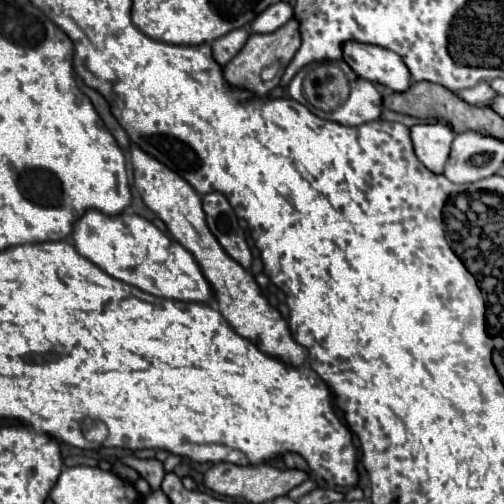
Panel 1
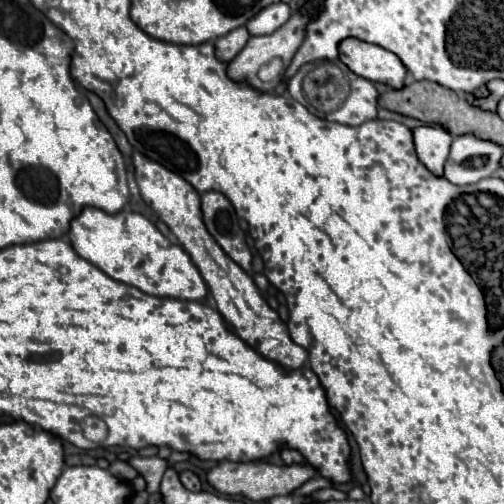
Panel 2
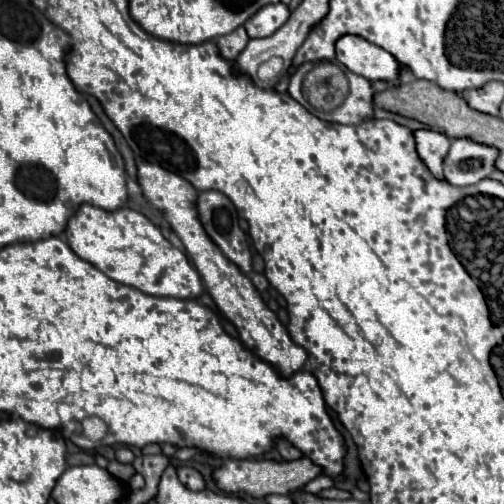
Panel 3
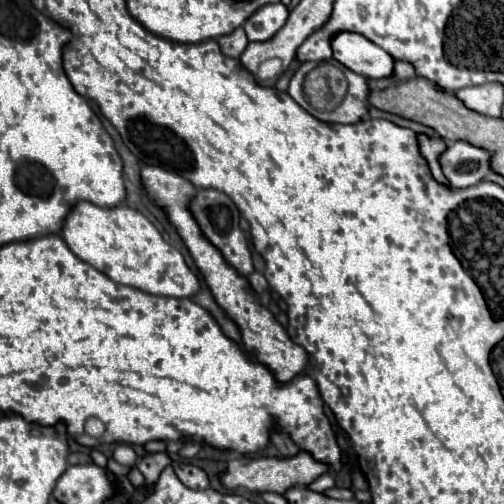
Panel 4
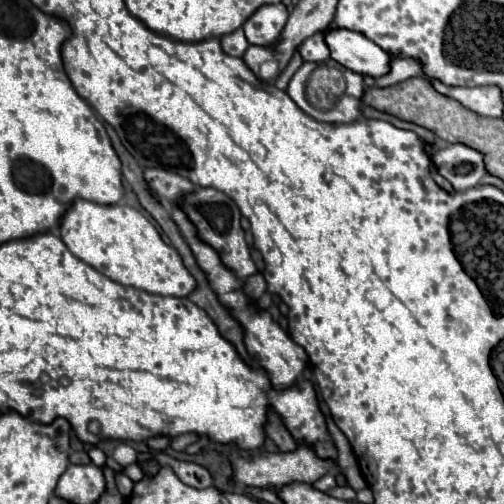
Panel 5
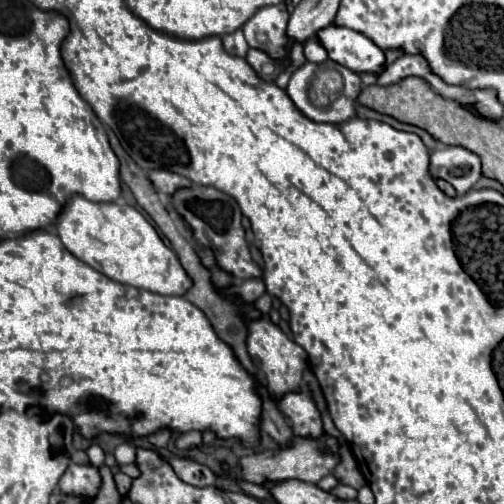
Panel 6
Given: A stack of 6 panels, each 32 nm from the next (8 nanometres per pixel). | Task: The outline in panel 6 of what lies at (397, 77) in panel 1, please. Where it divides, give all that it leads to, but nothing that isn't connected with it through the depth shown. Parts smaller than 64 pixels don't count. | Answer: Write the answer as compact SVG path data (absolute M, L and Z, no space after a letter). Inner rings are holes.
M330 24L316 32L316 40L324 44L330 60L350 68L352 72L380 74L384 70L384 52L356 30Z

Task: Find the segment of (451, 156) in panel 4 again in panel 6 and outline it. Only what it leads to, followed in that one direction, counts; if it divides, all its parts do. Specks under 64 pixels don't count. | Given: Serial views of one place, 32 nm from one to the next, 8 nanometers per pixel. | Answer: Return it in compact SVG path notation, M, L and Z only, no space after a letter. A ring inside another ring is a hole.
M444 146L430 156L430 176L450 182L458 194L472 190L476 180L482 176L480 158L460 146Z

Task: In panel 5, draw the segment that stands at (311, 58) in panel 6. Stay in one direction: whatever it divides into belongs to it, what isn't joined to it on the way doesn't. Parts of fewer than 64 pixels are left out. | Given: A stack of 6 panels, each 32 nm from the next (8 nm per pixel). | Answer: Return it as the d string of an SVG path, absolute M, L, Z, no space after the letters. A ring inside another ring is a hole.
M322 32L310 36L308 40L304 40L304 44L300 46L300 54L306 62L324 62L328 60L330 52L324 44L324 38L322 38Z

